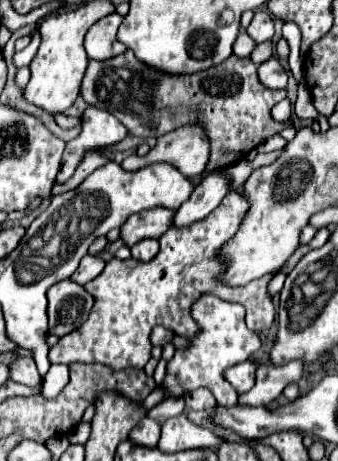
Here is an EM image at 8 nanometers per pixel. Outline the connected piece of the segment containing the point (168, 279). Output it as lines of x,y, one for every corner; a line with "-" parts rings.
231,192
227,194
227,200
223,200
223,204
219,204
211,216
199,220
199,224
167,230
161,236
161,250
151,262
111,258
105,264
105,270
85,286
95,300
91,316
75,332
59,338
59,342
51,346
51,364
71,364
79,360
101,362
113,370
143,368
151,358
151,330
155,326
175,330
175,334
185,338
195,338
199,334
199,326
191,316
191,306
203,294
213,294
227,302
243,304
247,308
247,328
269,328
275,316
275,306
267,296
267,284
273,274
263,276
243,288
231,288
217,280
223,268
215,260
215,254
237,232
247,208
247,200
237,192

